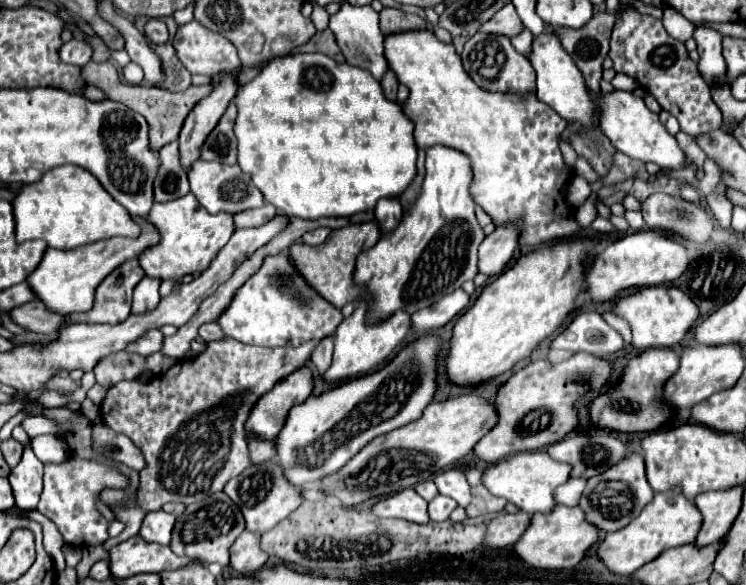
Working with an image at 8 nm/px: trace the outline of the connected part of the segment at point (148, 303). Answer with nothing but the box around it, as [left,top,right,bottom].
[132,278,160,314]

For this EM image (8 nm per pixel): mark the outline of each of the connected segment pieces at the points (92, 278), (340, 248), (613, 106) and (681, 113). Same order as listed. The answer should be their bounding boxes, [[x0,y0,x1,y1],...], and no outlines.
[[26,218,156,314],[288,222,380,308],[600,90,694,170],[610,10,722,136]]

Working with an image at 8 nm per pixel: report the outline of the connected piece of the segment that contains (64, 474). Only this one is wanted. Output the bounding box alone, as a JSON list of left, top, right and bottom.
[38,456,126,548]

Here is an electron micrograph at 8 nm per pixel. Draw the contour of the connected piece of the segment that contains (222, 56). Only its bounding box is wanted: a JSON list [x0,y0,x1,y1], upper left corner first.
[174,20,242,78]

